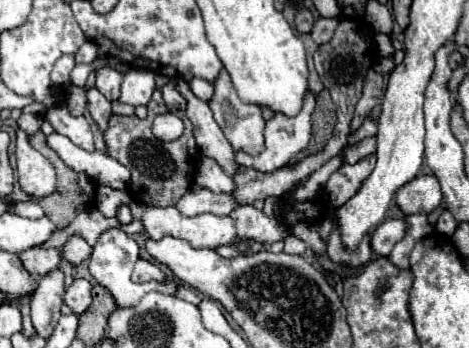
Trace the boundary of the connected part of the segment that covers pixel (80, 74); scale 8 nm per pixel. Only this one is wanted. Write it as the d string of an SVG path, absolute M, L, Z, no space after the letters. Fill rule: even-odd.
M79 63L75 65L73 73L71 73L71 83L77 85L77 87L85 87L85 81L87 81L87 75L97 67L97 63Z

